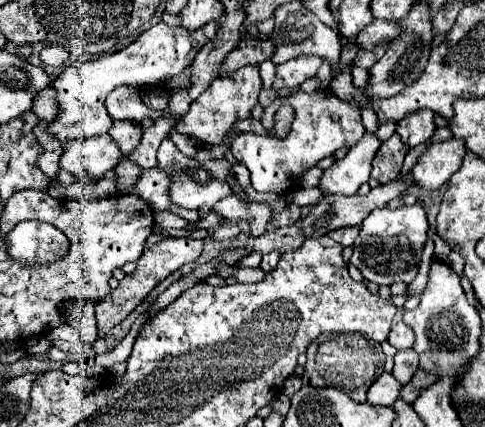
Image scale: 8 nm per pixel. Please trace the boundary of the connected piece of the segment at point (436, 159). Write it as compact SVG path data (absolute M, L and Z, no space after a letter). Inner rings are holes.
M451 137L447 141L431 143L415 163L411 175L417 185L425 189L439 189L461 167L465 153L467 149L463 139Z

